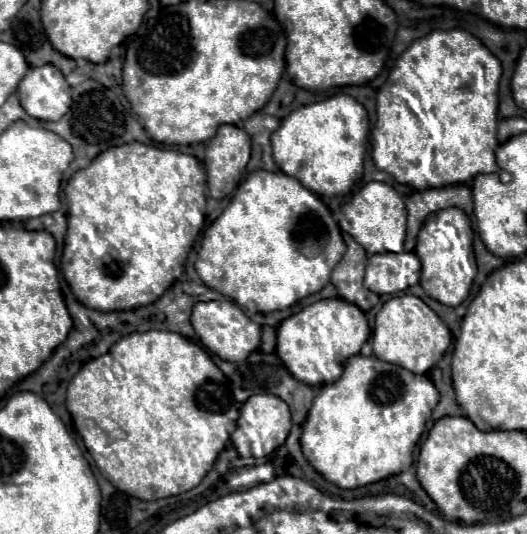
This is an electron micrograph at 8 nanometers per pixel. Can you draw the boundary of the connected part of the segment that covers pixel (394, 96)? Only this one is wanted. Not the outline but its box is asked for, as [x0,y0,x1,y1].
[371,30,501,190]

